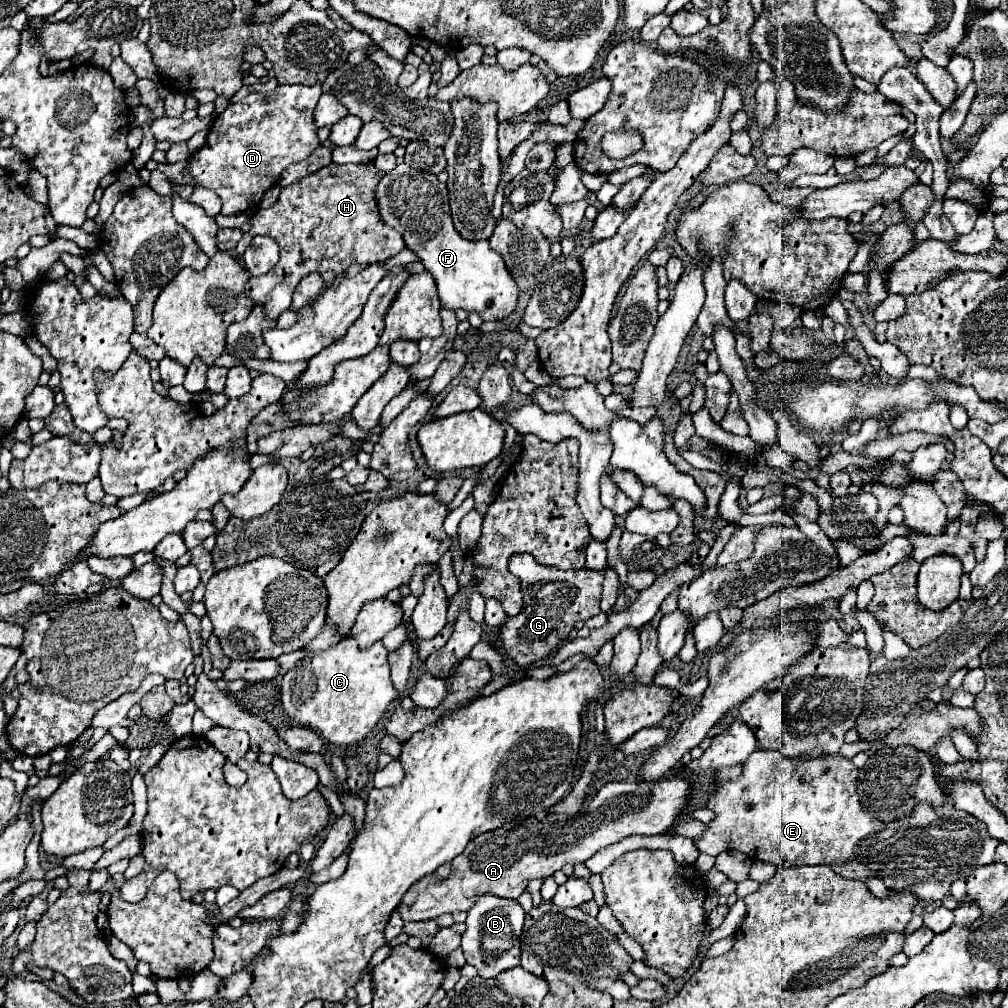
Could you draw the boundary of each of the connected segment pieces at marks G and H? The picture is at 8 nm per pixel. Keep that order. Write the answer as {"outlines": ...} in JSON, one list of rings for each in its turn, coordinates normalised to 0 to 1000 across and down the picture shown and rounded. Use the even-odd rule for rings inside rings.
{"outlines":[[[[508,551],[504,566],[516,574],[520,602],[514,610],[504,612],[488,632],[496,636],[500,650],[506,652],[514,662],[526,662],[532,656],[540,656],[554,644],[554,636],[560,634],[573,616],[581,616],[595,608],[599,566],[558,566],[554,563],[536,561],[532,555],[528,555],[528,551]]],[[[327,162],[319,168],[315,168],[313,172],[308,172],[304,176],[300,176],[298,180],[282,186],[278,189],[276,199],[270,205],[258,207],[256,211],[250,213],[248,231],[266,233],[278,243],[278,259],[274,261],[274,265],[260,275],[250,275],[242,285],[244,293],[254,303],[260,303],[264,316],[274,316],[282,307],[288,305],[290,289],[302,273],[306,273],[310,269],[313,269],[313,271],[331,269],[333,273],[339,273],[351,261],[377,261],[401,247],[399,233],[395,233],[395,229],[387,227],[385,223],[381,223],[377,219],[375,205],[373,205],[373,199],[369,193],[377,176],[379,176],[379,172],[369,162],[357,162],[357,164]]]]}

